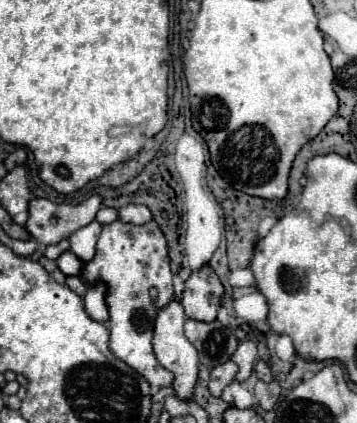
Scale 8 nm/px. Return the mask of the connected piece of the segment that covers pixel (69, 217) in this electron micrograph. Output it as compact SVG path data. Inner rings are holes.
M94 194L90 196L88 200L72 206L72 204L56 204L56 202L50 202L46 198L32 198L30 200L30 216L28 216L28 222L26 222L26 230L38 240L42 242L44 246L48 244L58 244L60 240L64 238L70 238L72 232L76 232L78 228L90 224L94 218L96 218L96 212L102 208L102 196Z

